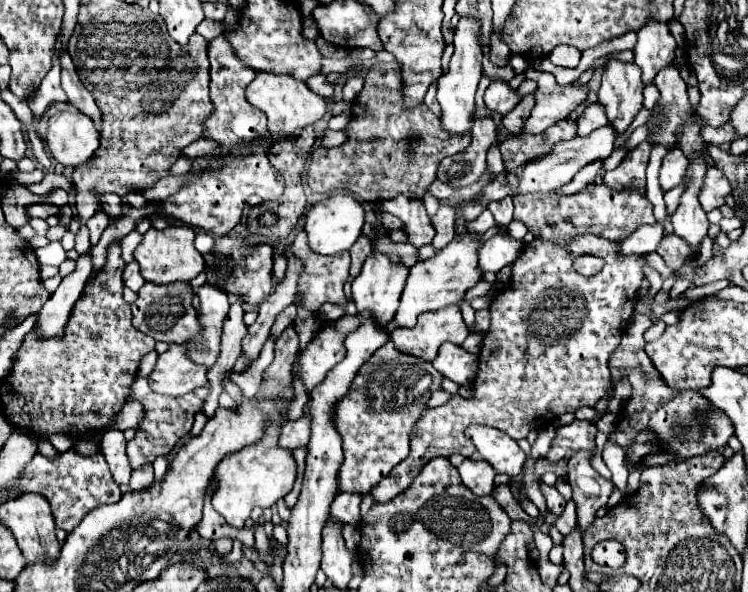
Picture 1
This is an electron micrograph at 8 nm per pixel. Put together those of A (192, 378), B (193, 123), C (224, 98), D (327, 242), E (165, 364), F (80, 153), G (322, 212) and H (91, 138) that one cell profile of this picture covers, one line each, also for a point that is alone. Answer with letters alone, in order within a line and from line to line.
A E
B
C
D G
F H

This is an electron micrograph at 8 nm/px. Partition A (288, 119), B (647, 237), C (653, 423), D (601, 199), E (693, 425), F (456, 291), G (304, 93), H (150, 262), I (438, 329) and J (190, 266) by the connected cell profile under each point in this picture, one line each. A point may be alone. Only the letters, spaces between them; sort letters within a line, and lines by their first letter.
A G
B
C E
D
F
H J
I

